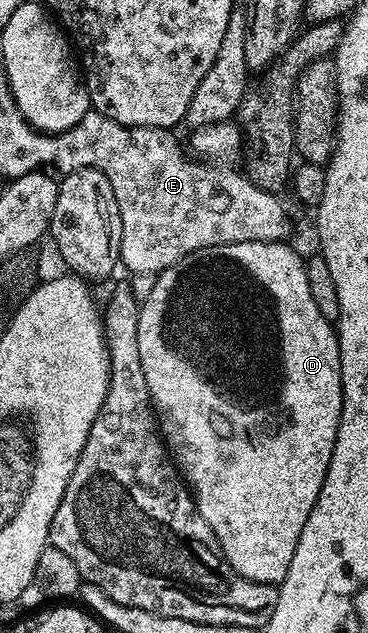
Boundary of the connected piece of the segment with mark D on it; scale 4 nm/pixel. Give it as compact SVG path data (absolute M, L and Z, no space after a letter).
M282 241L231 242L225 246L212 246L212 286L182 290L174 284L175 275L162 274L153 283L148 299L140 302L138 316L138 356L142 356L142 372L146 375L146 388L152 397L158 429L176 469L190 489L199 514L214 532L227 562L244 578L275 586L283 582L286 572L290 572L290 560L294 560L294 548L298 548L302 524L306 524L306 516L310 516L318 492L322 492L322 480L334 452L334 440L338 436L340 413L344 407L337 327L318 312L318 304L314 304L314 296L310 296L310 283L306 280L305 259L288 245L287 241Z

